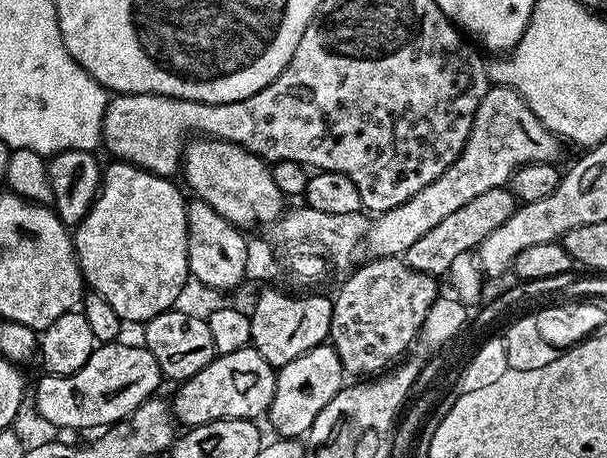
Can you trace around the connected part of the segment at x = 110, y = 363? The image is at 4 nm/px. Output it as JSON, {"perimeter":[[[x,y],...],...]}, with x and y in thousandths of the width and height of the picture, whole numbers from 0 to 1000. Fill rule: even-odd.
{"perimeter":[[[206,745],[166,749],[157,760],[152,777],[127,812],[114,821],[68,817],[59,836],[59,897],[86,932],[107,932],[112,941],[138,941],[143,932],[176,937],[186,924],[211,913],[241,873],[252,869],[267,838],[267,821],[260,806],[260,788],[254,788],[254,771],[247,771],[234,753],[216,758]]]}

